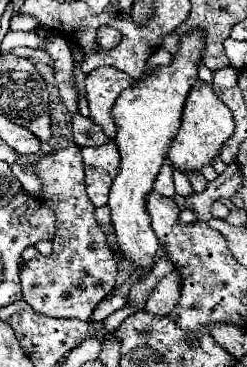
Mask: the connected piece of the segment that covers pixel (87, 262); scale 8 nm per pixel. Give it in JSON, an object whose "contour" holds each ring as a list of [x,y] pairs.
{"contour":[[[70,144],[32,164],[42,182],[42,198],[56,214],[56,236],[50,256],[30,260],[20,274],[22,300],[36,312],[52,318],[90,320],[92,310],[112,292],[116,282],[116,260],[106,244],[102,228],[94,220],[94,206],[84,190],[84,164],[80,146]]]}

